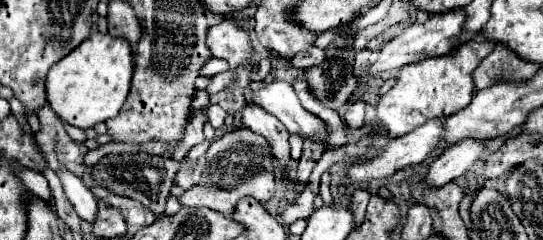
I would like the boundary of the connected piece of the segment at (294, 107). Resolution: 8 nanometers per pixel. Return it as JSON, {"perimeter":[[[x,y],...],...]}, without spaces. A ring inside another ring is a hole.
{"perimeter":[[[270,81],[262,89],[254,91],[252,105],[258,105],[274,115],[288,129],[288,133],[304,137],[316,135],[322,139],[328,135],[328,125],[302,107],[300,99],[294,95],[292,85],[286,81]]]}

